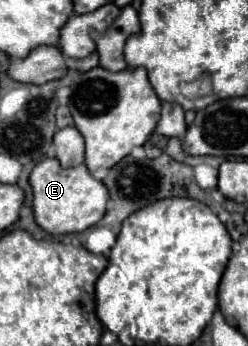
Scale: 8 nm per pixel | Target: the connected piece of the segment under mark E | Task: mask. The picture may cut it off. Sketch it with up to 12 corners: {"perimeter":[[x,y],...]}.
{"perimeter":[[84,164],[34,166],[34,218],[50,234],[84,232],[110,192]]}

